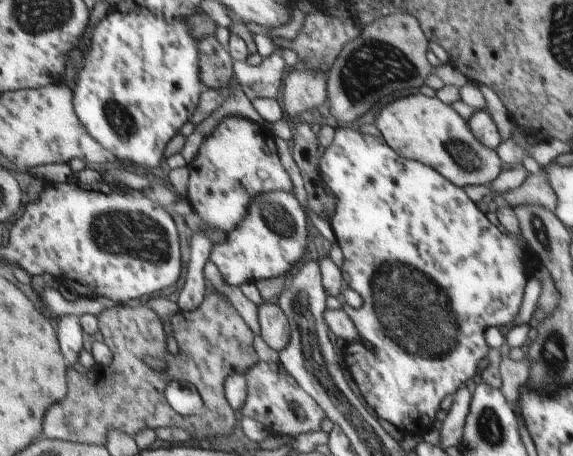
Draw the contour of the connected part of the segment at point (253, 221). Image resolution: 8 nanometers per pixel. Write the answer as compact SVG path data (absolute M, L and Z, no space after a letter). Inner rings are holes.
M286 190L258 191L251 196L247 216L240 224L227 233L226 240L212 244L209 261L213 262L226 284L242 286L257 280L272 278L272 256L276 277L286 274L292 264L302 258L308 244L307 218L303 205L292 192Z

